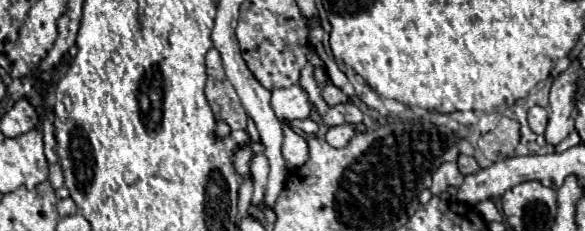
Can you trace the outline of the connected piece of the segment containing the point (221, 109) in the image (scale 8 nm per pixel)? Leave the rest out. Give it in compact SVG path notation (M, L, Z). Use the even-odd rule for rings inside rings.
M210 49L206 53L206 71L208 71L206 97L210 101L214 117L226 121L232 129L246 129L248 117L244 113L244 107L242 107L232 83L224 75L222 57L220 57L218 49Z

